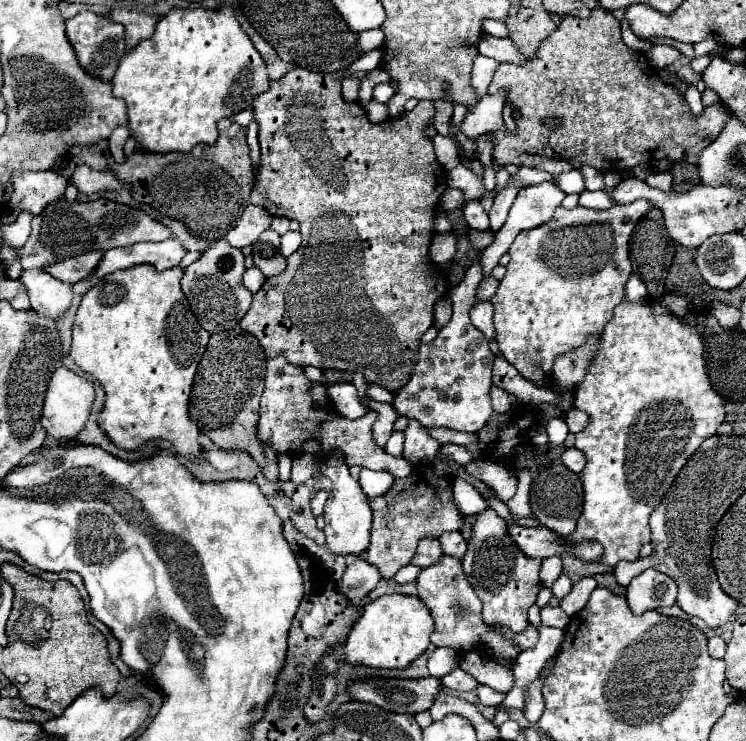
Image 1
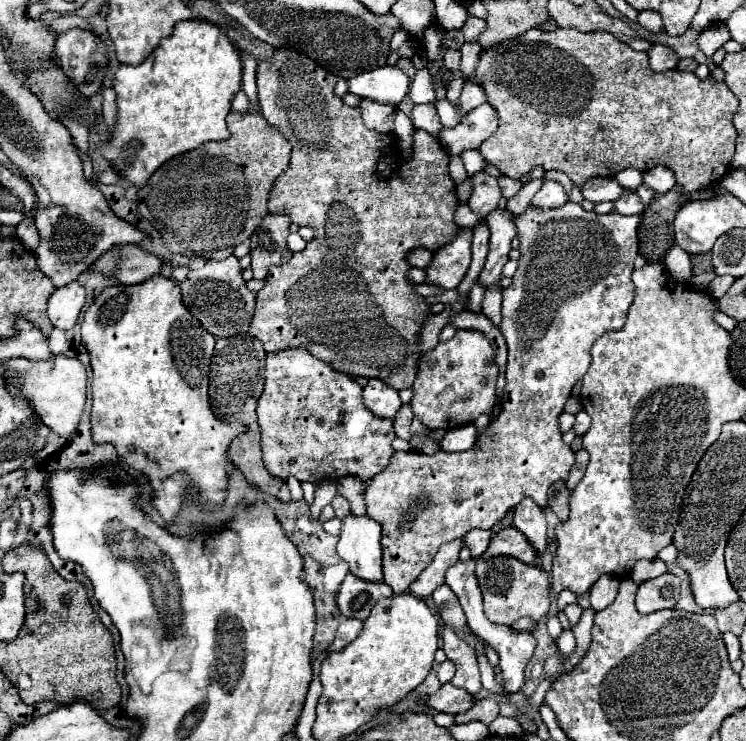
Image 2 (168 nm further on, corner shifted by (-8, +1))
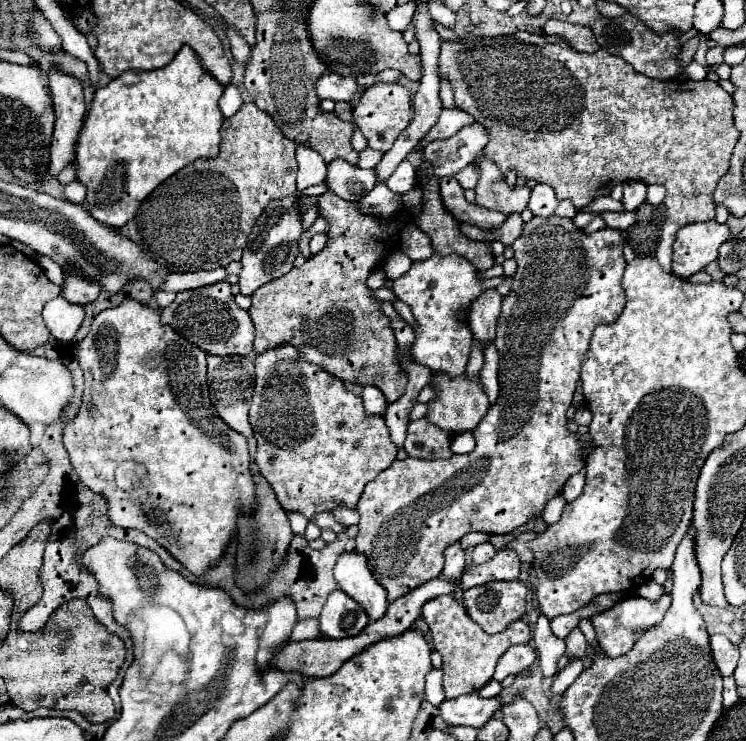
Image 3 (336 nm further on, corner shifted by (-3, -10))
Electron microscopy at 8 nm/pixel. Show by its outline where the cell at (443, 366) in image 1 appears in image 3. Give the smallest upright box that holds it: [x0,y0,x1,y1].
[428,375,490,433]

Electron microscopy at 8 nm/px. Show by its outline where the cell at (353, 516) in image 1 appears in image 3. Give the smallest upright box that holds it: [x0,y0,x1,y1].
[334,551,386,621]

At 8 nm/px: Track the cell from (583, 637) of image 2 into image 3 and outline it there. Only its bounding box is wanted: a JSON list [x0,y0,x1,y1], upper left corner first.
[552,659,584,695]

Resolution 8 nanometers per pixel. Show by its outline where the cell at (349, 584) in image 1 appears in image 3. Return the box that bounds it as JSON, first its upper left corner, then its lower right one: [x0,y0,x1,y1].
[320,591,368,639]

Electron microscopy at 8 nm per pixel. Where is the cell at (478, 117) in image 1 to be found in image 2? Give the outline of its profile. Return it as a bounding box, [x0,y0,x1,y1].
[439,104,497,156]

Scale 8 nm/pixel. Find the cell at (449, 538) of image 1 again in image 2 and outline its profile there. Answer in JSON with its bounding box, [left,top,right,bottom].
[463,530,491,560]

